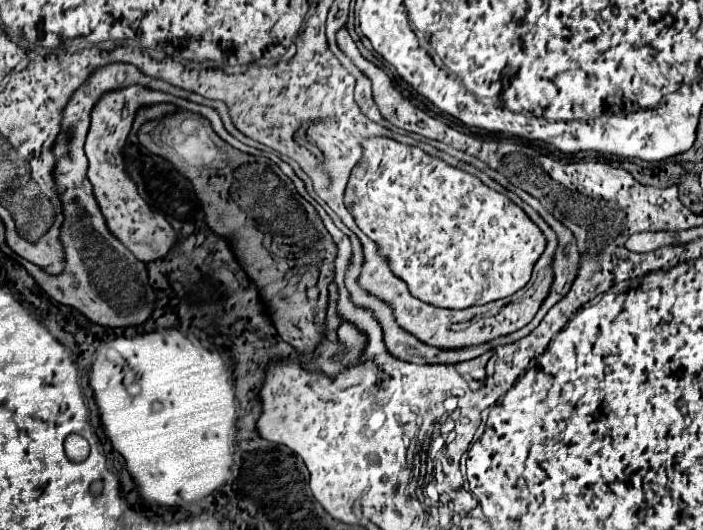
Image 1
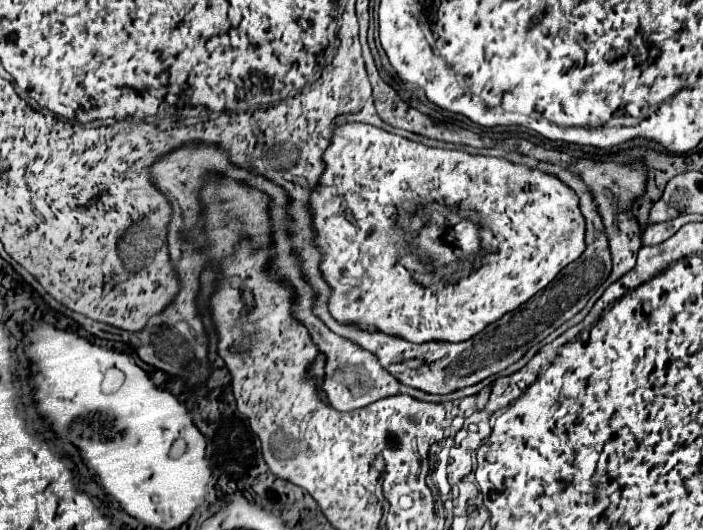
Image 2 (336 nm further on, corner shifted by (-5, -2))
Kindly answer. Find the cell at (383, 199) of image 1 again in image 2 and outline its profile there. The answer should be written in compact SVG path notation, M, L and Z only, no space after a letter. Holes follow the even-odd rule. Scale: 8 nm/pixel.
M347 123L337 127L323 161L327 167L319 179L319 185L311 193L311 213L313 227L317 231L317 245L323 253L321 271L327 283L333 287L329 311L341 323L357 323L363 329L399 335L413 343L465 341L483 331L485 325L497 321L507 311L517 309L531 295L547 287L555 275L565 265L575 261L585 249L585 219L577 207L577 195L559 179L531 171L525 165L513 165L499 157L427 147L367 123ZM421 199L437 201L447 207L469 209L471 221L451 211L439 215L439 219L429 215L415 217L413 229L421 229L419 245L429 253L427 261L431 261L435 267L439 267L437 259L441 263L451 263L455 259L475 255L481 249L475 223L479 223L483 229L489 229L495 239L495 251L485 251L483 257L479 257L479 265L473 265L459 281L439 279L437 289L417 283L415 273L399 261L399 257L409 249L403 227L397 221L399 207L421 207ZM351 279L359 279L359 285L353 285Z

